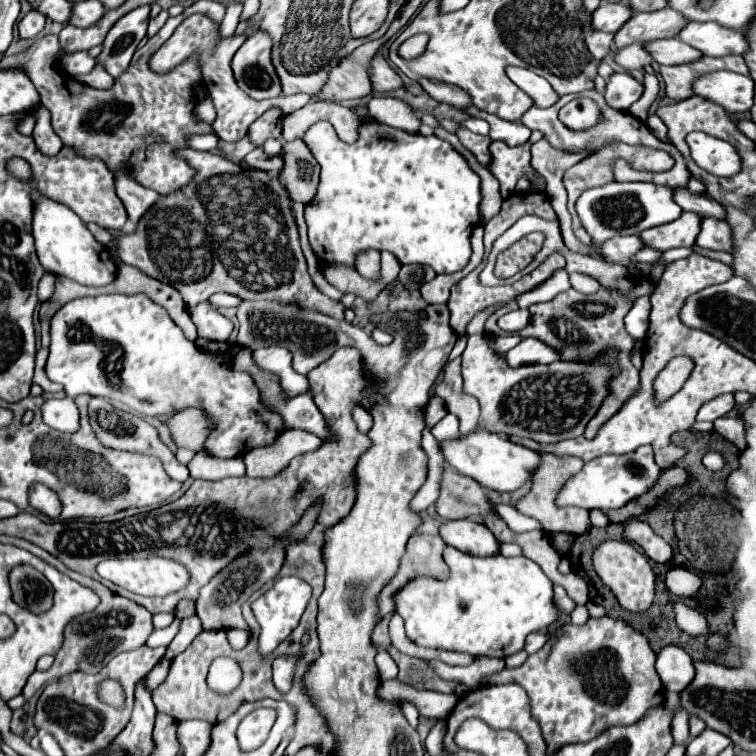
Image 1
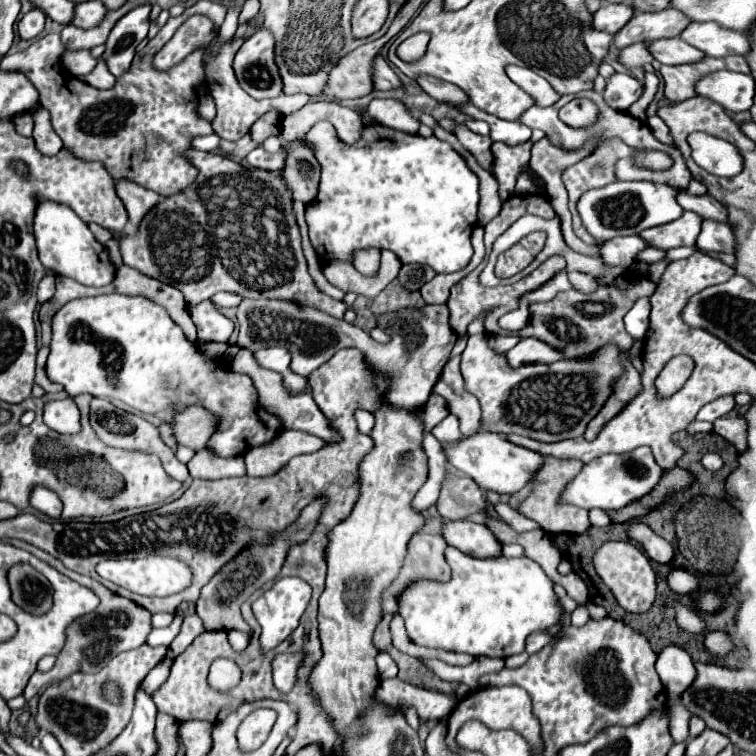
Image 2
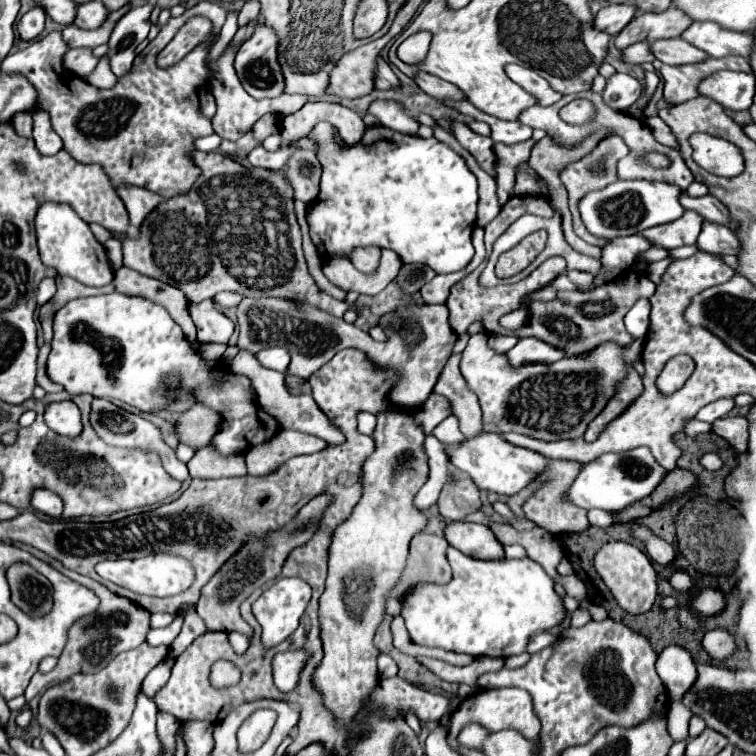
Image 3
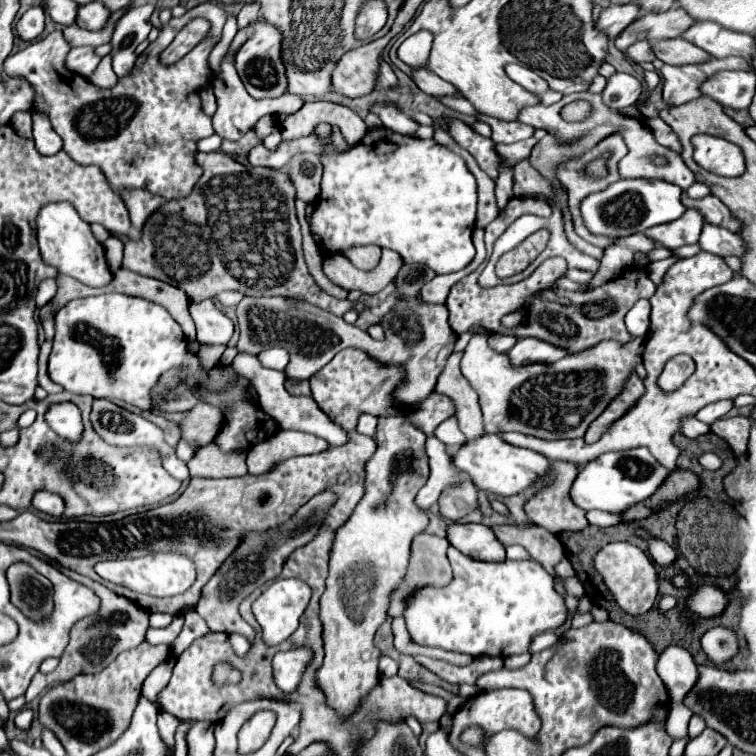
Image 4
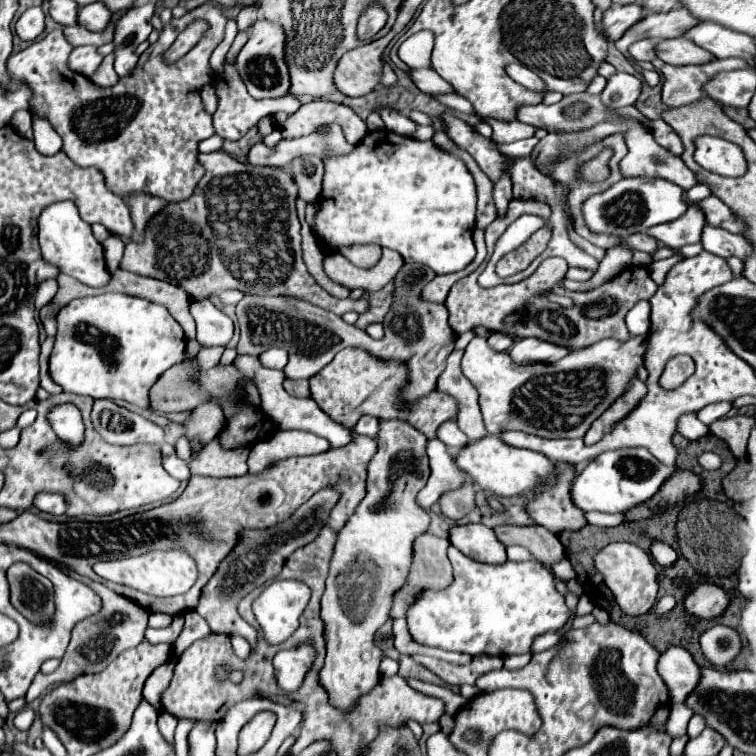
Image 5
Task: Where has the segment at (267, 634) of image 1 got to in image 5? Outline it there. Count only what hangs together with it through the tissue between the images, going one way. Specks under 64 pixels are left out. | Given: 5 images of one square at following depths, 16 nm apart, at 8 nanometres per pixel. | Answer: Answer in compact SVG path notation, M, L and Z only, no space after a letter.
M274 580L256 600L254 616L268 644L280 644L294 634L298 618L310 600L310 588L300 580Z

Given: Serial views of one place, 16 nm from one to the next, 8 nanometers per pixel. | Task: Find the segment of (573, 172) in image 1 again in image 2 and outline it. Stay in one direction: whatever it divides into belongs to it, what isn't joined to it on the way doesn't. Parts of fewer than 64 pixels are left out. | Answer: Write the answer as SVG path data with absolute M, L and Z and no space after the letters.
M612 140L612 144L602 144L596 152L592 152L590 156L586 156L584 160L580 160L578 164L570 166L564 174L562 174L562 182L568 190L568 208L572 212L572 220L574 220L574 232L576 236L586 242L592 244L592 236L588 236L586 228L582 226L578 212L576 212L576 200L578 196L582 196L582 192L586 192L588 188L600 188L602 184L610 184L614 182L614 168L612 164L618 158L626 156L626 146L620 140Z

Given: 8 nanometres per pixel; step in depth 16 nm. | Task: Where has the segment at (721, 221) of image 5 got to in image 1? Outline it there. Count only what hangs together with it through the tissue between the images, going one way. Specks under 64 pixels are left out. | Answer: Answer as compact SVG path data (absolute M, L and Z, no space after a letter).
M684 186L684 188L674 188L674 198L684 210L692 210L702 216L714 216L724 220L724 208L716 200L712 200L708 194L692 194Z

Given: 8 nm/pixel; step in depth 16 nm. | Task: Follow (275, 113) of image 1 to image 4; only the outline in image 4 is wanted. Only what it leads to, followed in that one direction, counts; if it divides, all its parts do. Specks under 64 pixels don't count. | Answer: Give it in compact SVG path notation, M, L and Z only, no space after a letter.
M266 114L266 116L262 116L262 118L254 124L254 132L256 132L258 142L262 142L268 134L276 132L276 128L278 128L278 122L276 122L276 116L274 116L274 114Z

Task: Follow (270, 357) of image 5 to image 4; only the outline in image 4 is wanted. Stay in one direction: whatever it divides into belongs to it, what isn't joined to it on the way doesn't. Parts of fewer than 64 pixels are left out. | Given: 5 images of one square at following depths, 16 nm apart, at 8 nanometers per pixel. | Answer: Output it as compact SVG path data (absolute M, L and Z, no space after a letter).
M268 348L264 352L258 354L258 360L264 368L272 368L272 370L280 370L284 372L288 362L290 362L290 356L284 348Z

